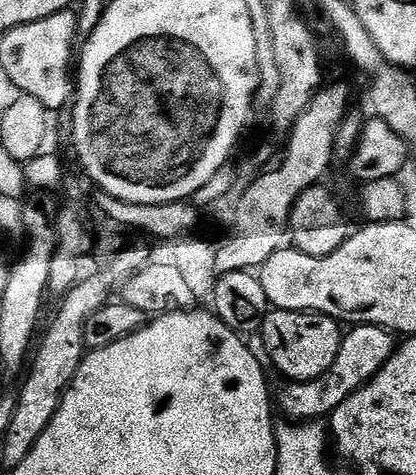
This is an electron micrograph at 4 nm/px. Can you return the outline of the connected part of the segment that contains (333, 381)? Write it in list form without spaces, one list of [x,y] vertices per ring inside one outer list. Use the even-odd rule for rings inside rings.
[[[352,326],[349,331],[349,334],[347,331],[347,333],[341,337],[338,360],[334,360],[334,364],[321,378],[315,378],[309,382],[292,382],[285,388],[284,395],[282,395],[281,398],[279,395],[278,410],[279,413],[281,410],[281,412],[288,417],[285,419],[291,420],[296,424],[327,419],[349,396],[361,390],[361,388],[365,386],[365,384],[367,384],[386,363],[388,363],[390,356],[398,345],[393,331],[384,330],[380,326]]]

